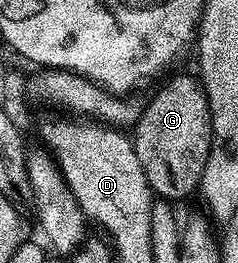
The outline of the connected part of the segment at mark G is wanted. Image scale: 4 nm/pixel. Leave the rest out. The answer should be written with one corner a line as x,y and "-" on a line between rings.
194,73
179,74
171,78
151,98
147,107
142,107
137,121
134,123
133,141
137,160
141,160
141,168
149,180
152,191
160,199
176,200
187,198
191,193
200,189
205,164
211,155
211,113
209,100
203,90
202,81

